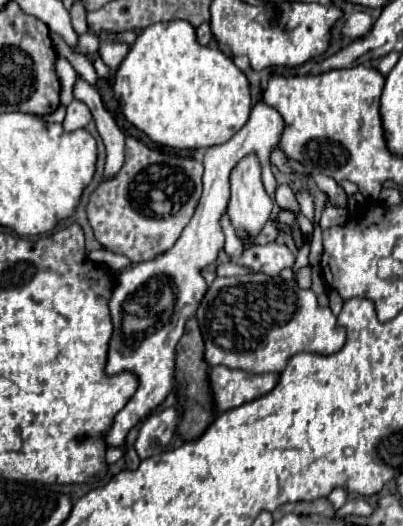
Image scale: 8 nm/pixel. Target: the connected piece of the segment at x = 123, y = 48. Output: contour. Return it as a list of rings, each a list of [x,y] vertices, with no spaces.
[[[100,40],[100,58],[110,66],[112,72],[118,70],[120,62],[128,54],[130,46],[120,40]]]

